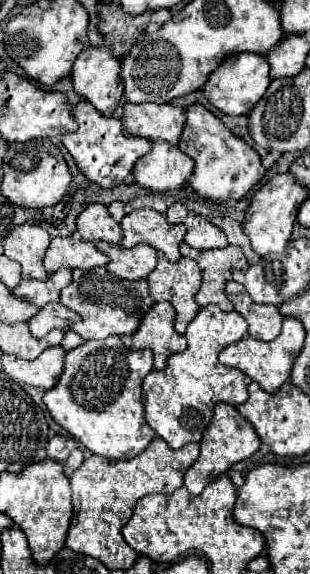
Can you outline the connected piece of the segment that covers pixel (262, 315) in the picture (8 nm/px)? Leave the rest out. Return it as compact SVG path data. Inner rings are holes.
M227 282L227 298L233 302L235 312L239 312L249 324L249 336L255 340L275 340L281 332L283 316L277 306L255 304L241 284Z

